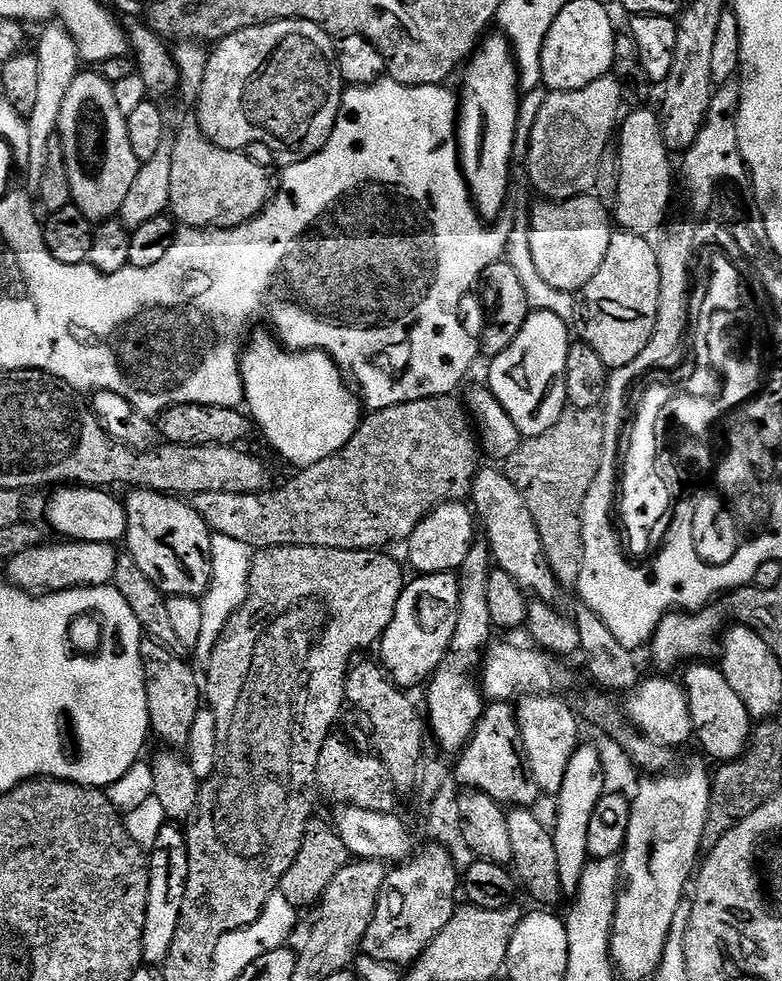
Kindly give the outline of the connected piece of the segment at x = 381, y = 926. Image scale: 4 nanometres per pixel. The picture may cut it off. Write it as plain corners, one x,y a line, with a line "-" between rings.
433,842
428,846
385,875
374,918
364,935
363,955
383,964
411,965
426,946
430,946
430,942
446,930
446,922
454,918
458,907
456,892
458,896
462,884
461,873
457,871
447,848

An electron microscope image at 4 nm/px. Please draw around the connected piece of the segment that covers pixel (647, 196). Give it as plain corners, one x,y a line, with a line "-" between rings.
640,108
626,116
618,128
620,189
614,220
625,232
648,236
663,222
668,212
668,203
672,200
673,157
664,145
660,117
655,111
647,112

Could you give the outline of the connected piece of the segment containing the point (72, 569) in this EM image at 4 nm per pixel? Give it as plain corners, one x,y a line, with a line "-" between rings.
45,542
36,548
27,548
6,565
7,579
17,588
33,594
65,592
71,588
93,588
111,585
120,561
117,549
102,542

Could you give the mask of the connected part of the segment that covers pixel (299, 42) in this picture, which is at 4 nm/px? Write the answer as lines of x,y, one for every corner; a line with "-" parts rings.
283,20
266,26
250,26
250,30
238,30
230,38
217,40
209,51
206,78
202,78
202,90
194,104
194,120
214,146
239,152
248,150
251,144
261,144
277,152
280,166
297,164
326,146
340,113
345,87
336,65
333,37
314,26
314,22

